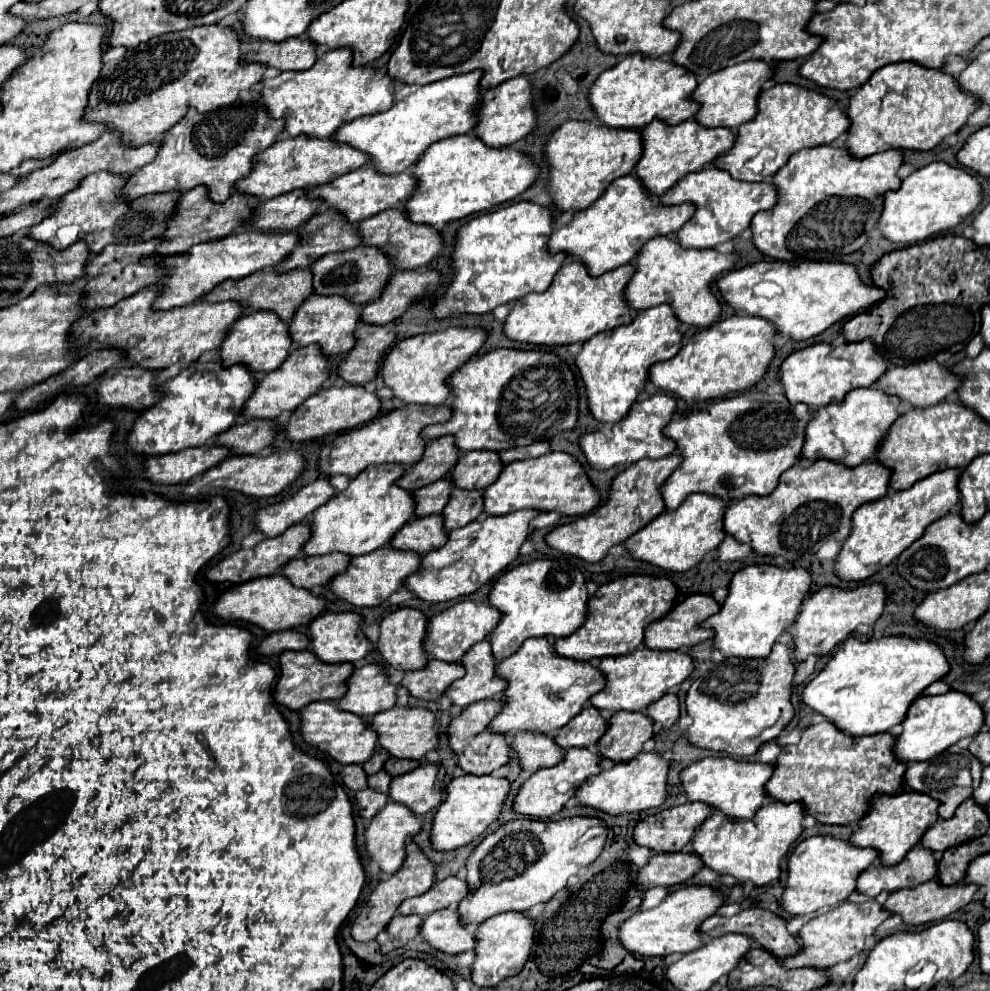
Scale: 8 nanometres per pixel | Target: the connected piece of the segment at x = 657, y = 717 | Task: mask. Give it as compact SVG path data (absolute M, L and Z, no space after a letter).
M667 693L655 703L647 707L647 717L653 719L653 723L659 723L663 729L669 729L677 717L679 717L679 699L675 693Z

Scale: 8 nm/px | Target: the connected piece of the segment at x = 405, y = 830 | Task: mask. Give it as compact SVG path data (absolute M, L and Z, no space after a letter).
M387 803L365 829L365 849L383 873L395 873L405 859L405 843L421 829L417 819L405 805Z

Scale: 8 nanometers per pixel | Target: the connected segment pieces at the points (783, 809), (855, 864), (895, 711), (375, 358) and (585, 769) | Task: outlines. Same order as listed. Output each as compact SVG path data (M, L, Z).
M767 799L767 805L763 805L753 819L729 821L723 813L715 811L697 827L691 839L691 853L699 855L703 865L715 873L735 877L739 885L751 881L755 887L763 887L779 879L779 863L787 855L789 845L801 835L803 817L803 805L783 805L775 799Z
M809 837L805 841L801 841L795 851L789 855L787 861L787 883L783 889L783 895L779 899L779 905L783 911L787 911L789 915L807 915L807 913L817 913L823 909L823 905L827 907L835 907L839 903L843 903L853 891L855 891L855 881L857 877L877 859L877 851L875 849L861 849L861 847L853 847L847 841L841 839L833 839L833 837Z
M849 637L831 657L827 667L801 691L801 701L809 705L815 713L827 717L839 731L851 737L863 737L873 733L883 733L901 725L909 705L921 695L921 691L939 681L949 671L949 663L943 649L935 643L909 637L883 637L879 641L861 643L857 637Z
M359 323L355 329L355 347L339 365L339 377L349 385L365 385L375 379L377 367L383 355L391 347L395 333L391 325L365 325Z
M567 749L563 753L563 761L557 763L555 767L547 767L547 769L539 769L537 773L533 773L517 791L517 795L513 797L513 811L531 817L531 819L545 819L551 817L555 813L559 813L563 809L563 805L571 799L571 795L575 795L577 787L589 777L589 775L597 775L599 769L599 761L601 757L597 757L595 753L591 753L589 749Z

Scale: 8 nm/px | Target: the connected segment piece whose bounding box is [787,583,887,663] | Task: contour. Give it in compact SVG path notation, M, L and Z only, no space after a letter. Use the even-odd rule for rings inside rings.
M879 583L871 585L859 585L853 589L837 589L837 587L823 587L817 593L813 593L807 601L803 601L801 611L795 619L795 623L787 629L793 635L793 661L801 663L807 659L807 655L827 655L837 643L845 641L859 625L873 625L885 607L885 587Z

